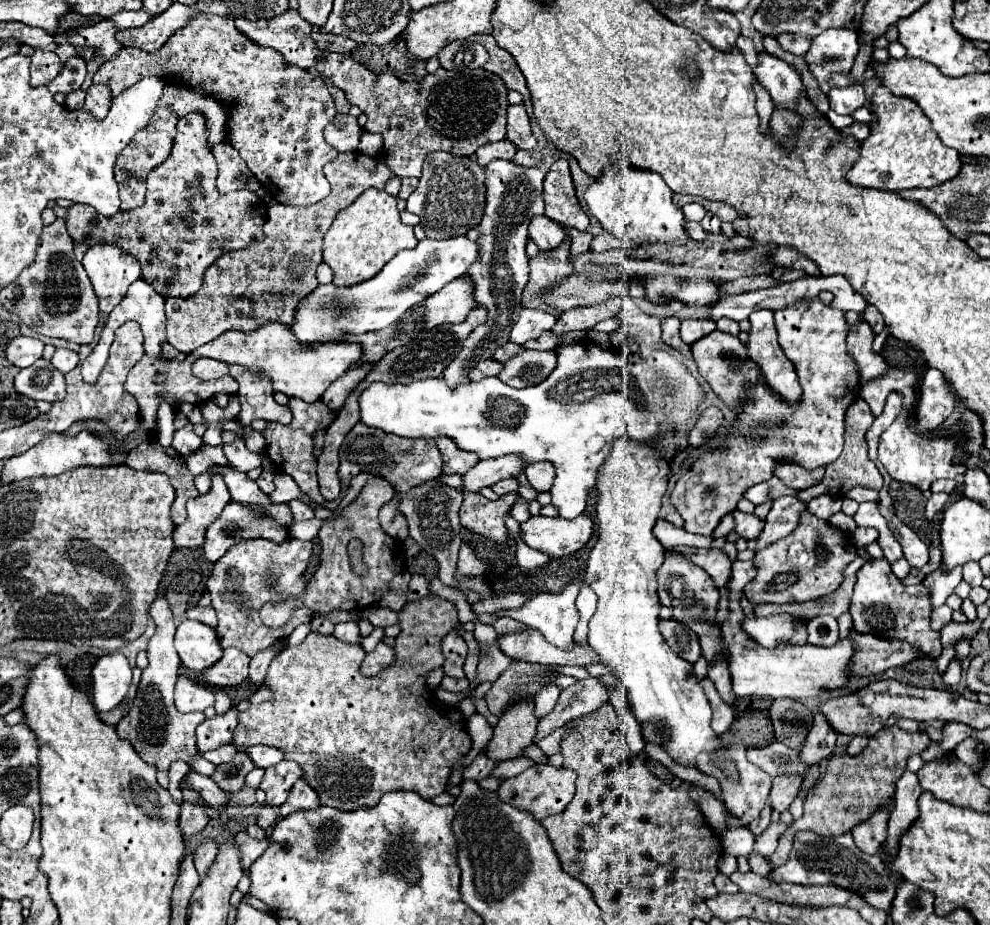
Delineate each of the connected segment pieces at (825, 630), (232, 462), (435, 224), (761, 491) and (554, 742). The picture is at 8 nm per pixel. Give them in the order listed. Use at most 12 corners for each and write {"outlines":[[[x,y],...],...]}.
{"outlines":[[[837,619],[807,621],[809,643],[829,647],[839,639]],[[243,439],[223,445],[229,467],[247,473],[261,467],[261,457],[245,447]],[[425,159],[407,211],[429,239],[465,235],[485,207],[485,167]],[[767,483],[745,491],[745,499],[753,505],[771,501]],[[561,729],[539,739],[537,745],[547,757],[559,751]]]}

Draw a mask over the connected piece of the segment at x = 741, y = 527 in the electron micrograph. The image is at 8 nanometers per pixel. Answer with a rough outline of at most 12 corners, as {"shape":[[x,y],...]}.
{"shape":[[735,511],[735,533],[753,541],[765,521],[753,513]]}

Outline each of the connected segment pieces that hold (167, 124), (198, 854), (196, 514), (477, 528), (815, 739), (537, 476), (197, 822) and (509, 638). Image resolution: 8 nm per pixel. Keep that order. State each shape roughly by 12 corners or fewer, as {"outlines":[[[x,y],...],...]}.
{"outlines":[[[165,85],[155,113],[115,161],[121,211],[145,205],[145,179],[169,157],[175,125],[205,111],[209,147],[225,141],[225,109]],[[203,839],[193,861],[203,877],[217,855],[217,841]],[[209,493],[189,499],[177,547],[201,547],[211,521],[229,499]],[[465,493],[461,525],[495,543],[507,539],[505,515],[517,493],[487,501]],[[821,713],[801,747],[801,761],[815,765],[835,749],[835,729]],[[549,463],[529,465],[525,475],[535,491],[549,491],[555,477]],[[199,801],[181,805],[181,833],[203,831],[209,817]],[[537,629],[503,633],[501,651],[543,665],[599,663],[591,645],[551,645]]]}

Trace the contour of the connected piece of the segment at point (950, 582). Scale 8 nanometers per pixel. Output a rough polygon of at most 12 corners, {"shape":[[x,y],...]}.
{"shape":[[961,567],[935,571],[923,581],[939,607],[961,583]]}

